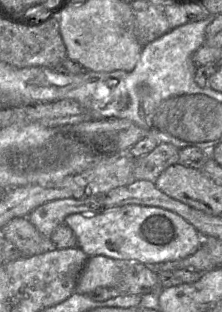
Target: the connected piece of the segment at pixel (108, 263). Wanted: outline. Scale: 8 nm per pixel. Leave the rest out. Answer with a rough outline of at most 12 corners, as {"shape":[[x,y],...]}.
{"shape":[[101,255],[89,257],[75,292],[116,287],[125,265]]}

